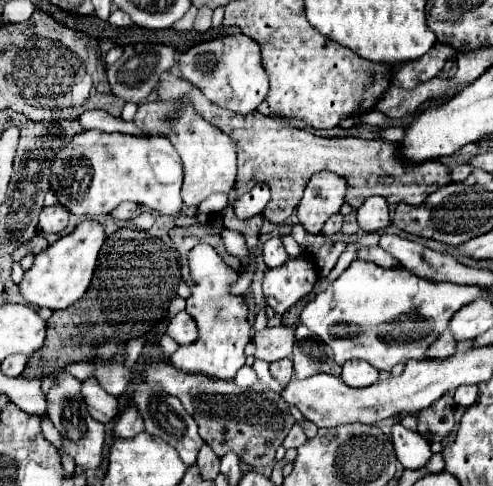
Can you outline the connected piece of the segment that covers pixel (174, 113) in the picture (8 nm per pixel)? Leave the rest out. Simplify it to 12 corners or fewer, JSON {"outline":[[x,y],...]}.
{"outline":[[147,101],[135,125],[179,151],[183,203],[229,193],[237,145],[191,101]]}

